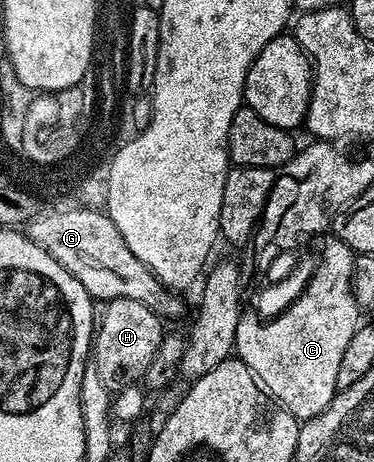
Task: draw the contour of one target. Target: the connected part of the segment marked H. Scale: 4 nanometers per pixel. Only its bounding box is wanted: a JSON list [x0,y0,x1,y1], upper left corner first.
[92,298,164,390]

